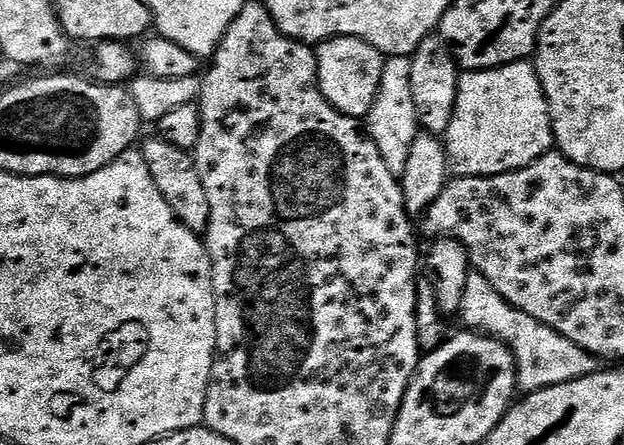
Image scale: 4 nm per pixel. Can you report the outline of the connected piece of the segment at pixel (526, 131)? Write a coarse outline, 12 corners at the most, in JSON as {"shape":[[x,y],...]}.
{"shape":[[532,62],[465,71],[443,137],[454,176],[554,150]]}

